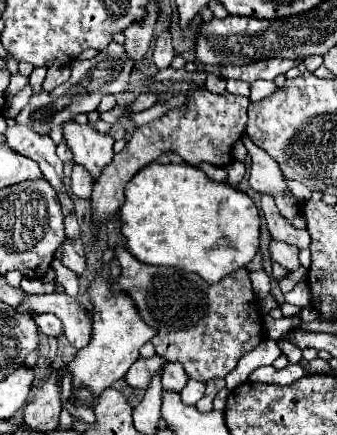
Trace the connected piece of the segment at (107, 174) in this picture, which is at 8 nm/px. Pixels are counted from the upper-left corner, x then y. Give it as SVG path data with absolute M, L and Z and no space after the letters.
M196 87L192 93L186 95L186 103L182 107L174 107L160 119L148 125L136 127L136 131L132 133L132 139L126 143L126 147L120 153L114 155L112 163L102 171L100 179L94 183L94 191L90 197L94 207L94 221L102 223L114 213L118 213L120 203L124 203L122 195L124 195L126 181L130 181L140 167L154 163L166 151L180 155L188 165L194 165L194 167L200 163L228 167L234 161L232 145L246 131L248 105L250 105L248 97L240 97L232 93L214 95L206 87Z

